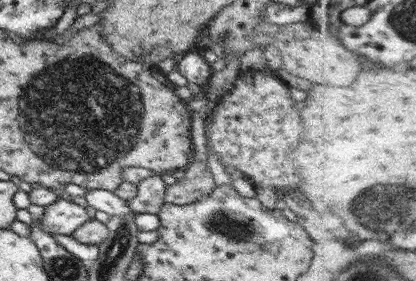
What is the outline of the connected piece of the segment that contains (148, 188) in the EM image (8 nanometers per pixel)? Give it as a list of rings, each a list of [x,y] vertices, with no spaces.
[[[160,174],[145,177],[136,184],[136,194],[126,201],[133,214],[156,214],[163,204],[165,184]]]

